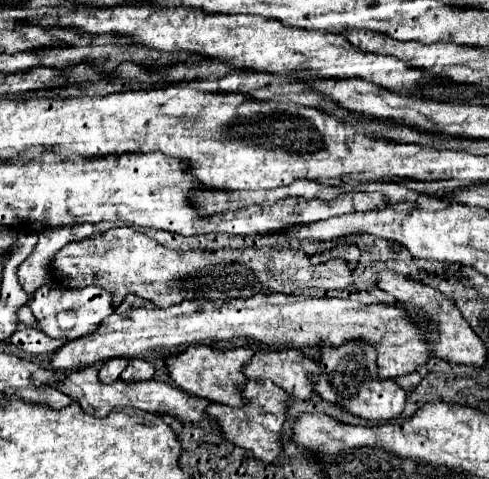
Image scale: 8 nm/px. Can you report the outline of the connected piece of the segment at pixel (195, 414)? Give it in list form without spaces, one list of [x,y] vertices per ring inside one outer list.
[[[92,366],[80,368],[76,372],[70,372],[62,382],[56,384],[60,390],[64,390],[74,402],[80,402],[84,412],[90,412],[92,416],[106,416],[110,410],[116,406],[132,406],[138,410],[146,412],[156,412],[156,414],[168,414],[174,416],[182,422],[192,422],[194,426],[214,426],[214,422],[208,418],[206,408],[210,406],[208,400],[190,396],[188,392],[182,392],[180,388],[172,388],[164,382],[156,380],[146,380],[146,382],[134,382],[134,384],[124,384],[122,380],[116,380],[114,384],[102,384],[98,380],[98,372]]]

